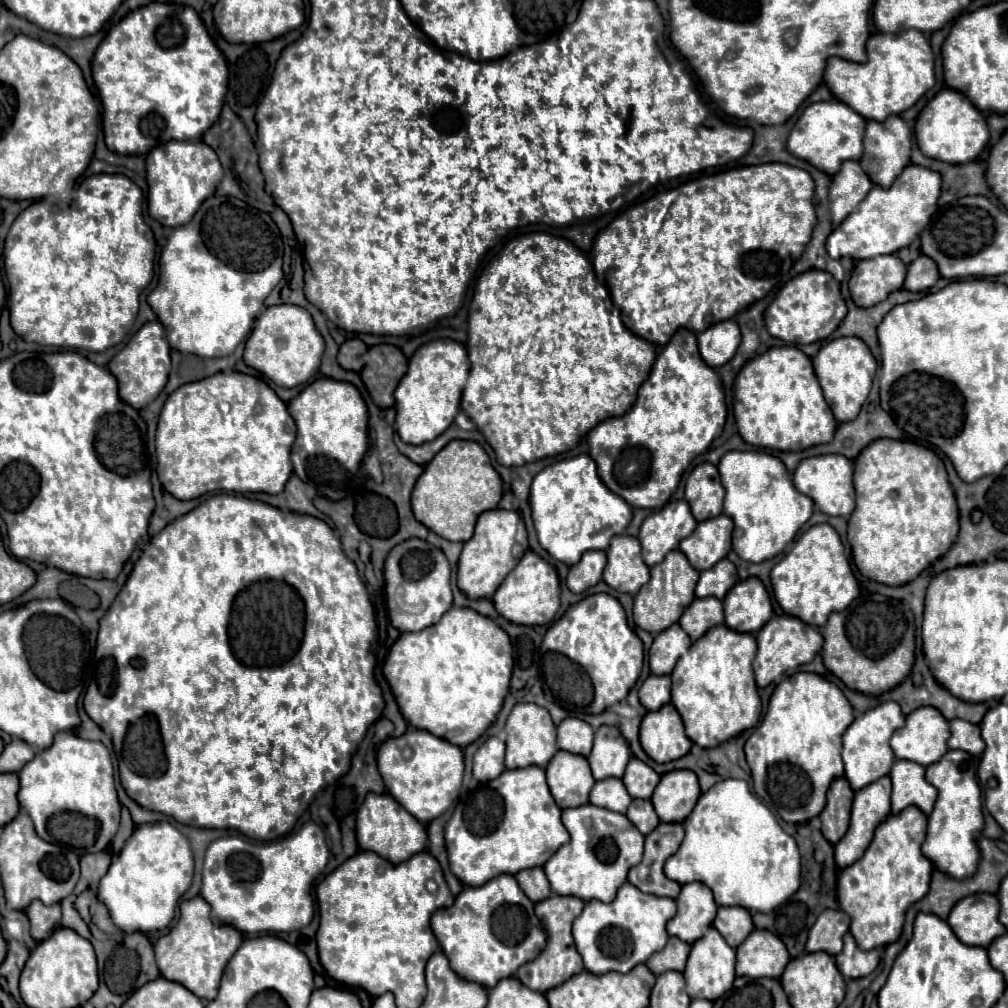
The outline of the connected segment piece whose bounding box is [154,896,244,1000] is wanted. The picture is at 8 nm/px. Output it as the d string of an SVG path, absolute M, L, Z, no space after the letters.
M196 896L180 904L178 924L154 944L156 964L166 980L186 986L202 1000L214 1000L218 996L224 966L234 956L242 940L244 938L238 930L234 932L234 928L230 926L214 926L210 920L210 906L206 904L206 900Z

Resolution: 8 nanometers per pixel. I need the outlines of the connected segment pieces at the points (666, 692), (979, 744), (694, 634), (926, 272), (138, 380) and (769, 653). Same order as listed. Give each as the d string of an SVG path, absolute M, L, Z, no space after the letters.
M648 676L638 690L646 710L658 710L670 702L670 676Z
M952 720L950 722L950 740L948 740L948 748L950 750L964 750L972 756L980 756L986 748L982 736L980 736L980 726L970 724L966 720Z
M712 596L696 598L690 604L690 608L686 608L682 618L678 620L682 630L692 638L692 642L702 638L706 634L706 630L710 630L712 626L718 626L722 622L724 622L722 602Z
M920 254L908 266L908 274L906 274L906 280L904 280L904 290L922 292L926 288L932 288L938 278L940 278L940 274L938 274L938 266L934 264L934 260L930 260L926 254Z
M158 322L144 324L130 342L110 360L108 370L116 376L120 384L120 398L130 404L132 408L140 410L148 406L166 386L168 372L170 372L170 344L166 344L164 328Z
M774 616L756 634L756 642L758 642L758 652L754 658L754 674L756 674L756 684L764 688L784 672L812 662L812 658L820 652L824 640L816 628L808 626L806 622L794 616Z

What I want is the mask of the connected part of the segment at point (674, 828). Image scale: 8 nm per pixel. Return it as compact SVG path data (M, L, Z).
M676 822L658 824L658 828L650 832L650 836L646 836L644 858L636 868L630 868L628 882L636 886L640 892L676 898L680 892L680 884L668 880L662 868L666 858L670 858L680 848L682 840L684 840L682 824Z

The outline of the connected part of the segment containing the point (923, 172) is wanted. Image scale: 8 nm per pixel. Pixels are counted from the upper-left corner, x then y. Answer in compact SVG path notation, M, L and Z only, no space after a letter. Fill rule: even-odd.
M910 164L904 168L902 176L884 190L874 186L866 200L854 208L854 212L828 236L826 248L830 258L848 256L852 260L868 260L882 254L896 254L900 248L906 248L924 226L930 223L930 216L937 211L940 196L940 176L928 168L918 168Z

